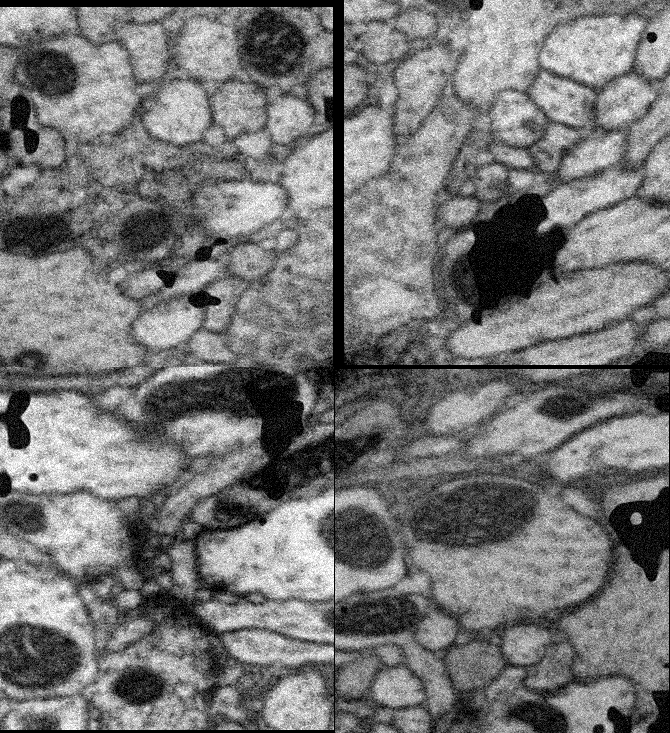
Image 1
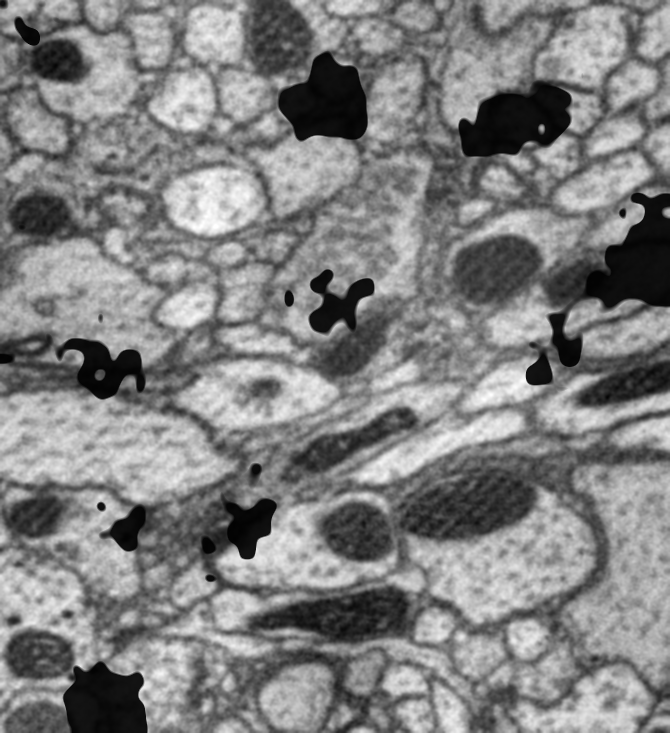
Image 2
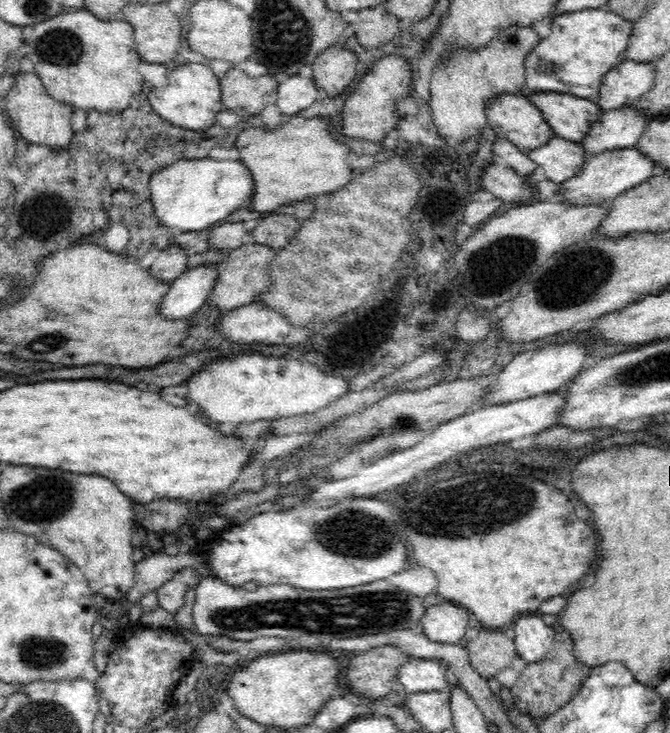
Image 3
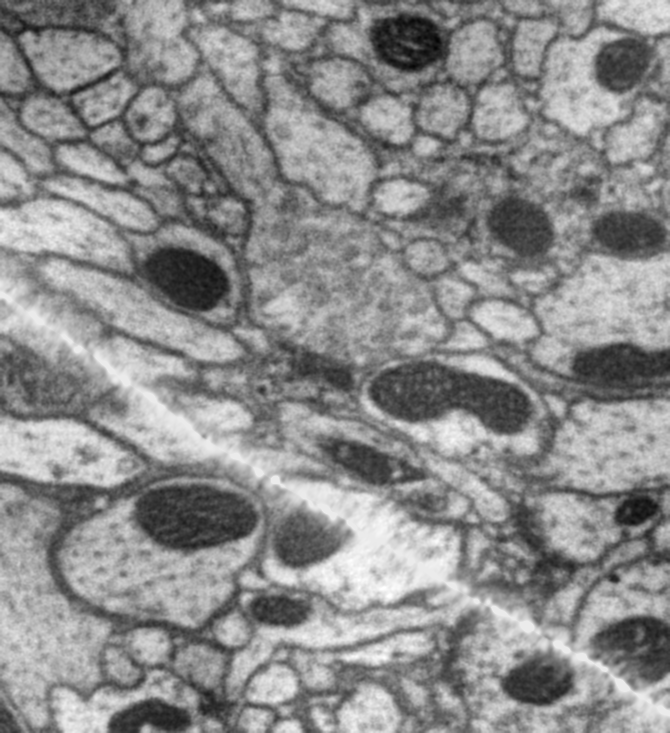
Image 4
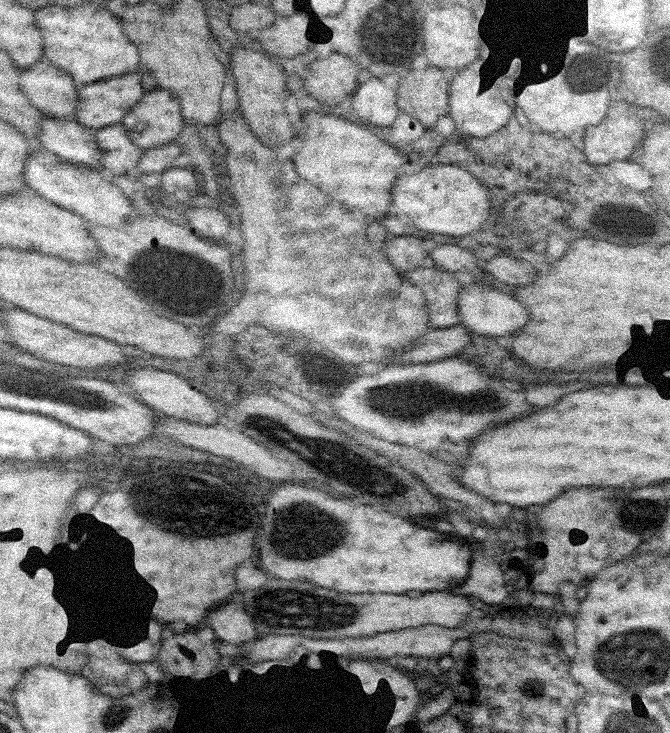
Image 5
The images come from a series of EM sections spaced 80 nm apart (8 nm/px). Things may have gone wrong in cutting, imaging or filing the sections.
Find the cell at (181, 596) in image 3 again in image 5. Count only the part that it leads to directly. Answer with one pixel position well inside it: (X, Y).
(486, 583)

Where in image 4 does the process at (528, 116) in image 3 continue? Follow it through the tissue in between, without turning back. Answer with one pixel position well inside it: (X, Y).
(151, 115)

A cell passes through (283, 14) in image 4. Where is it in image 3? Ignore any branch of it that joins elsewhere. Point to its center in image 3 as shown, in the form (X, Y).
(374, 28)

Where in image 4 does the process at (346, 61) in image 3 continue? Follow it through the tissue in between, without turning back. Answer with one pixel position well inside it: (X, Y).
(337, 84)

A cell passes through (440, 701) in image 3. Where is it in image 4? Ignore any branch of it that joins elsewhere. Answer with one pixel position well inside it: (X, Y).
(255, 723)

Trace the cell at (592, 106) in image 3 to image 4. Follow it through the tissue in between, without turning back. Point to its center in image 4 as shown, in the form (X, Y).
(98, 105)

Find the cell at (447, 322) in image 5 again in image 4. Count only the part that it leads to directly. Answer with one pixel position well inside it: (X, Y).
(454, 296)

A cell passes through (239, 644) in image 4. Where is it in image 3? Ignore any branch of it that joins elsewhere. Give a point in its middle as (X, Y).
(445, 624)

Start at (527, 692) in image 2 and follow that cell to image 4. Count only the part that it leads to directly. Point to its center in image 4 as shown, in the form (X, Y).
(119, 670)

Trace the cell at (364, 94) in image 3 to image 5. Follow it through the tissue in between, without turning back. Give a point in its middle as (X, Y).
(258, 80)

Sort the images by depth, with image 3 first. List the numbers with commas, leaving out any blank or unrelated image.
3, 2, 5, 1, 4

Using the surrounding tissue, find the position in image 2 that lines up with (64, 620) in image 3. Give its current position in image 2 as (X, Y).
(62, 622)

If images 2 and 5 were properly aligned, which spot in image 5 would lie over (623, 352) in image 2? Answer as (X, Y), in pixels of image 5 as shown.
(41, 351)

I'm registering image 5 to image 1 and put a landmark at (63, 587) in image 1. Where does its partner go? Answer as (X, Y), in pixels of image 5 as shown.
(606, 589)

